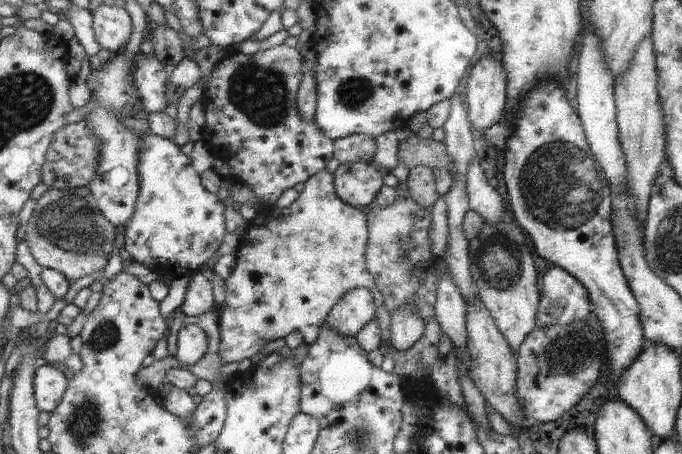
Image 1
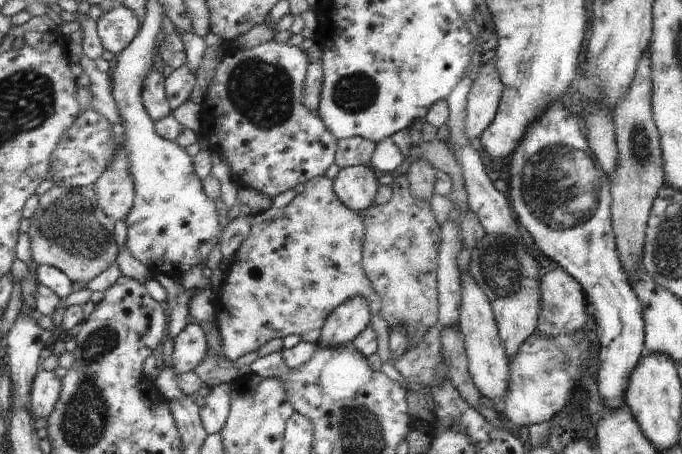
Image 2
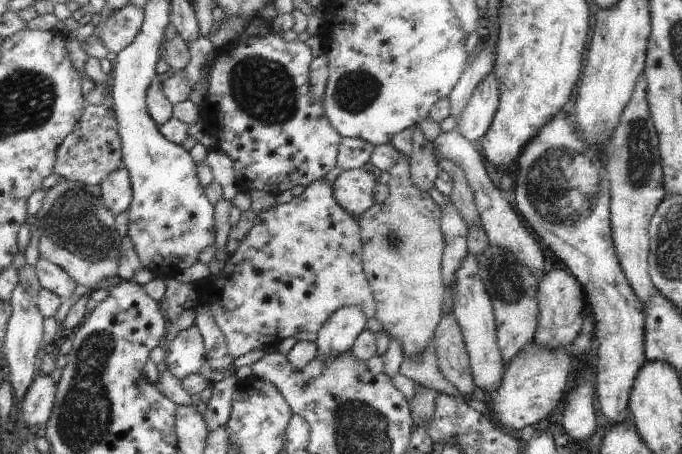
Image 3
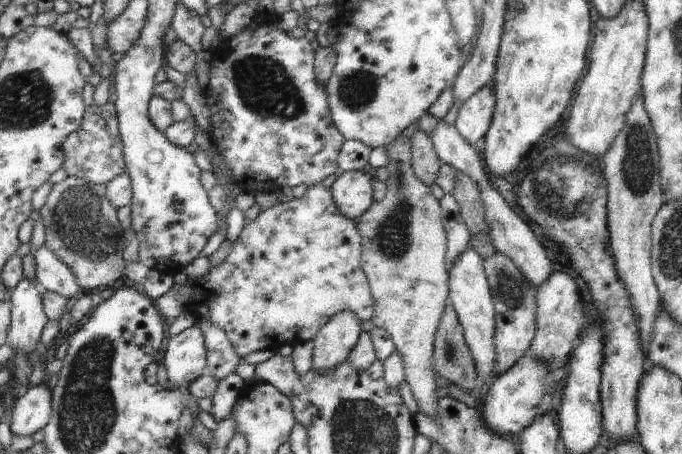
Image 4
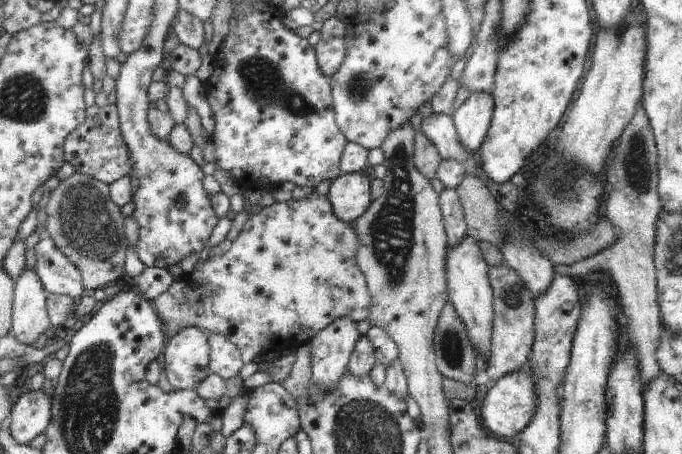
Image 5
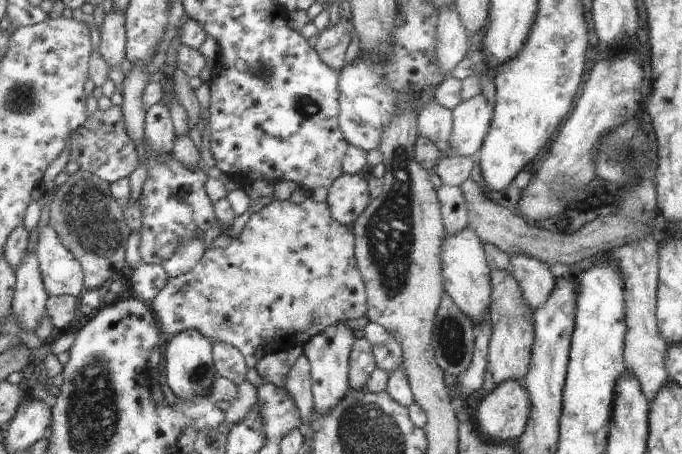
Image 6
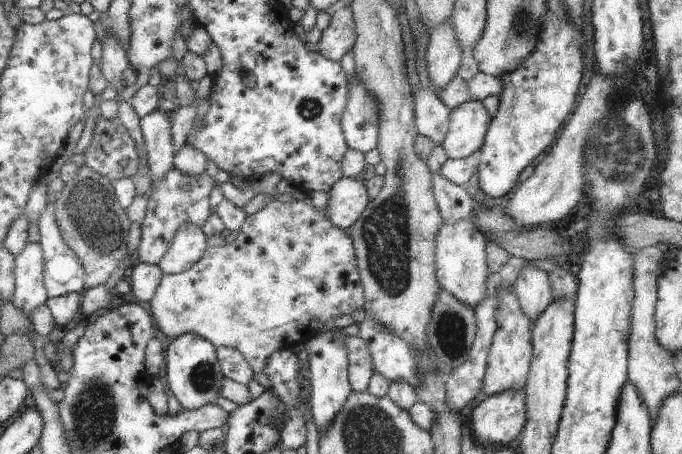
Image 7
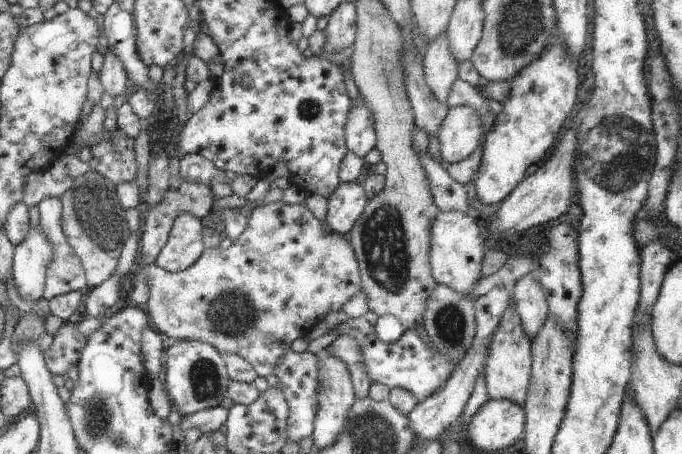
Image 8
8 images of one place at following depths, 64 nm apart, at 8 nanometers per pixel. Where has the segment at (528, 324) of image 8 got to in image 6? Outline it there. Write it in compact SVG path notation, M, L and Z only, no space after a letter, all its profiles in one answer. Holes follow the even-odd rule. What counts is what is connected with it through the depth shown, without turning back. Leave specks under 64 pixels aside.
M526 255L510 257L512 276L520 285L525 305L529 311L541 309L550 298L554 277L544 263Z

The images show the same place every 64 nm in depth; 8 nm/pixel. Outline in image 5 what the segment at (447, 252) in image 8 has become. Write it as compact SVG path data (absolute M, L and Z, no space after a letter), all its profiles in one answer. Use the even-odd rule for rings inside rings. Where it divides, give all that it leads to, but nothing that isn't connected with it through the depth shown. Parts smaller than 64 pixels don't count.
M470 235L455 247L448 248L446 260L448 262L448 299L465 322L476 354L481 353L488 360L494 330L495 303L490 280L490 265L484 258L479 240Z

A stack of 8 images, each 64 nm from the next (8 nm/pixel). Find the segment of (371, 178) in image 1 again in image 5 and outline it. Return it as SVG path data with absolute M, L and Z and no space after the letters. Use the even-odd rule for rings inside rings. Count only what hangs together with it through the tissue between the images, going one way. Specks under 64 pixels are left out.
M359 173L343 174L333 181L327 196L336 216L351 224L368 212L374 200L371 180Z

